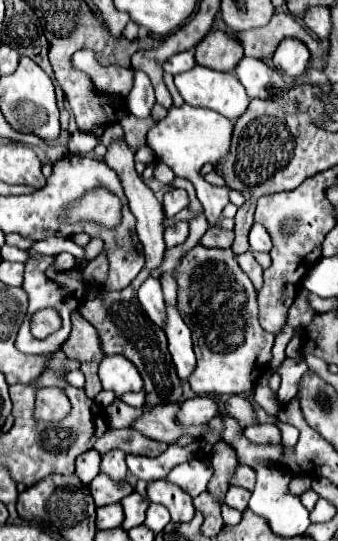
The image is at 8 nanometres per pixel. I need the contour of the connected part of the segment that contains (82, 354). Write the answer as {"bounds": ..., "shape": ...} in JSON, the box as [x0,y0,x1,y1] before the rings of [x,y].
{"bounds":[61,310,105,398],"shape":[[[75,310],[71,314],[71,322],[73,322],[71,336],[67,338],[67,342],[63,344],[61,350],[67,354],[67,358],[81,360],[81,372],[85,374],[85,380],[87,380],[85,392],[89,398],[95,398],[101,392],[97,368],[99,368],[99,362],[103,360],[105,352],[101,350],[97,330],[81,316],[79,310]]]}

